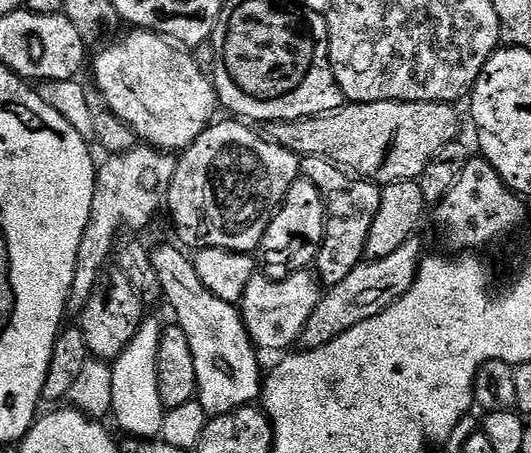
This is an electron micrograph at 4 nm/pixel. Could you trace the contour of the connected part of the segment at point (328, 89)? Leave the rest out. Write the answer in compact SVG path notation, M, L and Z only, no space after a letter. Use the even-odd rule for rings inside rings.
M215 50L215 52L218 67L212 77L214 89L218 91L221 109L223 111L231 110L234 113L231 115L235 119L249 120L251 123L262 122L261 124L291 122L301 118L315 118L317 114L327 114L329 110L339 110L344 104L344 98L338 87L338 79L334 77L334 66L331 62L327 66L322 64L324 72L306 70L304 76L300 78L300 82L294 88L290 88L288 92L284 92L280 96L272 96L272 98L262 98L262 96L254 96L248 90L244 90L240 86L240 82L232 76L232 72L222 56L224 50ZM246 118L251 118L251 120Z

